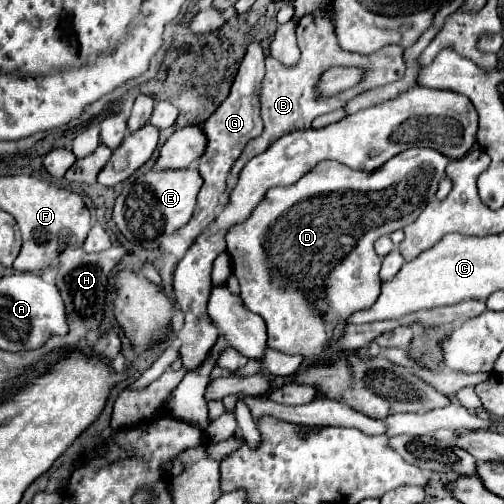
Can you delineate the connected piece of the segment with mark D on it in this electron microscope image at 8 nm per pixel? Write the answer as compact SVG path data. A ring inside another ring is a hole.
M414 148L414 150L404 150L402 154L396 154L394 158L390 158L384 166L380 166L378 170L374 172L358 172L358 170L350 170L348 166L340 164L340 162L332 162L332 160L326 160L326 162L320 162L310 174L306 174L304 178L300 178L296 184L292 186L276 186L276 188L270 188L264 196L264 200L256 206L254 214L238 224L238 226L232 226L226 234L226 242L228 242L228 254L232 256L232 270L234 270L234 276L238 278L240 282L240 298L244 300L244 306L250 310L250 312L256 312L264 318L266 322L266 328L268 328L268 346L272 350L278 350L282 354L300 354L306 362L310 364L320 364L320 362L328 362L332 356L336 356L340 352L338 348L338 340L344 336L344 330L346 330L346 322L348 318L358 312L358 310L366 310L370 308L376 298L380 296L380 278L378 278L378 272L380 272L380 256L374 252L374 242L384 236L386 232L394 232L398 228L404 228L406 224L414 222L414 218L418 218L418 214L424 210L424 206L428 202L434 200L434 194L436 194L436 188L438 188L438 182L444 178L444 168L450 160L436 152L436 150L430 150L430 148Z

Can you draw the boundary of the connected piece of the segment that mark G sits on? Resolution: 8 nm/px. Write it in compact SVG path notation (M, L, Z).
M250 44L240 68L238 68L238 74L232 82L228 98L204 122L208 146L198 162L198 170L200 170L200 176L204 178L204 186L198 194L198 204L196 204L192 220L184 228L180 228L180 234L188 240L188 244L194 240L194 236L202 234L202 230L206 230L206 226L216 218L220 198L226 192L226 178L228 178L230 168L234 166L234 162L242 154L248 140L256 138L262 132L262 118L260 118L262 80L264 80L264 50L260 44Z

